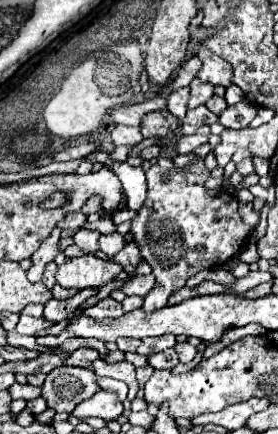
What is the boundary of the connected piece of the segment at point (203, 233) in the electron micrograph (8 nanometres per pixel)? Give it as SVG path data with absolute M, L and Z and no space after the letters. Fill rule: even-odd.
M209 144L199 146L195 150L199 162L183 172L169 172L159 166L151 166L147 170L147 200L131 220L135 244L139 244L143 260L153 266L153 274L157 278L157 286L145 296L143 302L143 310L147 312L167 306L169 296L185 286L187 278L205 268L223 266L245 244L249 226L245 226L239 216L239 202L235 196L225 190L223 194L213 194L205 188L209 170L205 168L203 158L207 152L211 152Z

